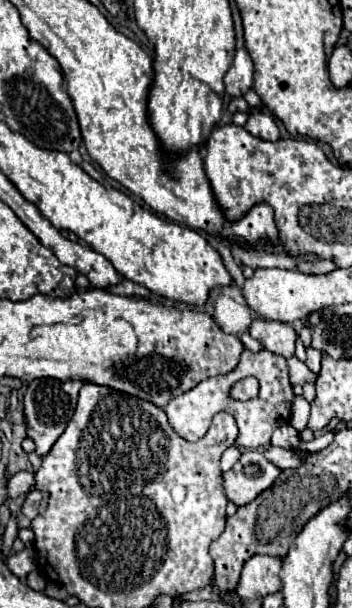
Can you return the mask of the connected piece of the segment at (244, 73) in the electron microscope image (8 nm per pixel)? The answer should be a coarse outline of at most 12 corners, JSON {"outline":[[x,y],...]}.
{"outline":[[236,50],[224,76],[226,92],[234,98],[252,88],[252,60]]}

